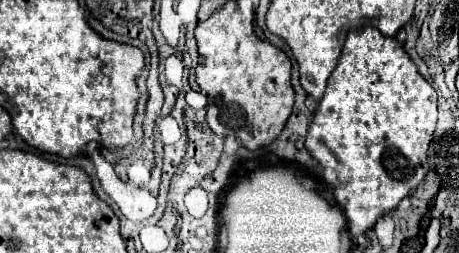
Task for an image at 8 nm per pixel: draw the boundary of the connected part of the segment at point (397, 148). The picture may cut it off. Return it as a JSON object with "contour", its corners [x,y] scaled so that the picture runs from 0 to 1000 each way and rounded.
{"contour":[[[810,99],[767,107],[758,123],[736,257],[675,478],[662,581],[706,660],[706,723],[723,747],[745,818],[767,937],[815,897],[824,858],[863,826],[871,787],[893,771],[893,755],[924,715],[932,684],[932,573],[954,478],[950,399],[954,375],[946,344],[911,289],[906,257],[858,146],[837,146]]]}

